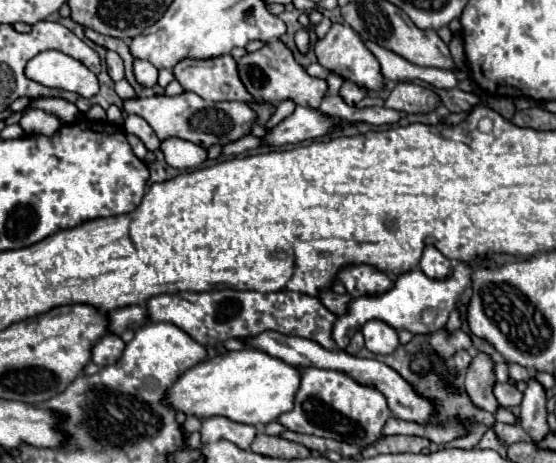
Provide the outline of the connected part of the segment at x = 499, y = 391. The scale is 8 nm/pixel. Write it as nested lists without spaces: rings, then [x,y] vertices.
[[[494,382],[494,396],[496,396],[498,404],[504,408],[512,408],[512,406],[520,404],[520,400],[522,400],[522,392],[516,390],[514,386],[510,386],[508,382],[506,384]]]

